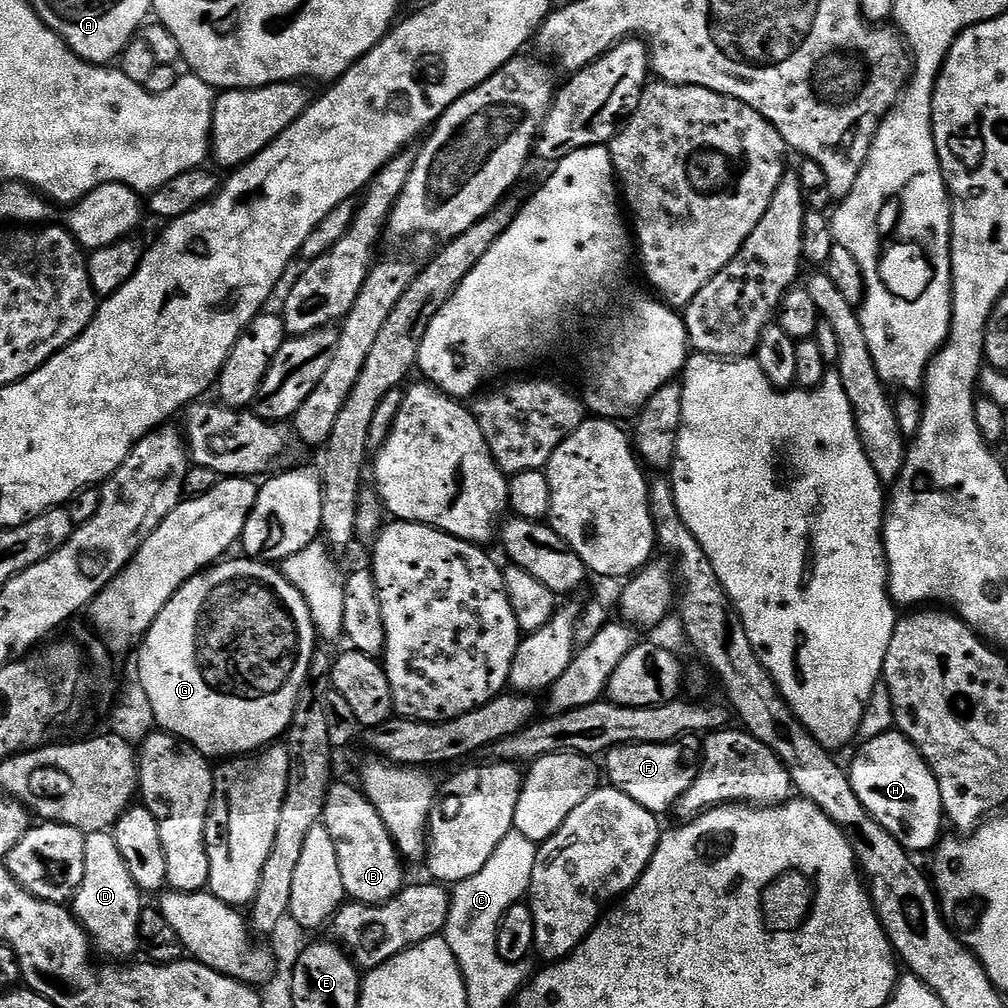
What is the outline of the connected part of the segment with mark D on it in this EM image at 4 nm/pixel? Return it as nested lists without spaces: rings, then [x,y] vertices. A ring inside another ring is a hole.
[[[111,831],[87,833],[84,841],[86,842],[86,870],[82,873],[82,882],[78,886],[76,895],[70,901],[70,911],[87,932],[89,941],[98,949],[99,955],[101,952],[102,955],[108,956],[104,958],[111,958],[116,962],[127,961],[132,958],[127,958],[127,956],[137,955],[138,952],[140,942],[138,926],[140,915],[143,914],[146,907],[145,897],[140,887],[134,882],[130,870],[126,870],[126,862],[118,850],[118,842],[114,842]]]

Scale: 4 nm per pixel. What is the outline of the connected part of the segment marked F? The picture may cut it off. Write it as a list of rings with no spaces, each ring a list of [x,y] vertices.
[[[681,736],[671,744],[619,744],[617,748],[611,748],[609,752],[603,753],[602,772],[611,787],[622,790],[626,798],[634,798],[638,806],[646,806],[646,810],[657,814],[671,813],[676,807],[678,798],[694,782],[697,772],[700,771],[701,759],[702,744],[696,736]]]

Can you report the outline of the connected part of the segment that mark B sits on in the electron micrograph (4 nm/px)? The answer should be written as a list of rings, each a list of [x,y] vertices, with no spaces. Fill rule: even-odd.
[[[336,782],[329,787],[322,823],[330,830],[330,838],[334,838],[334,854],[338,854],[345,897],[357,904],[385,904],[405,888],[406,864],[378,810],[374,810],[363,791],[353,784]]]

